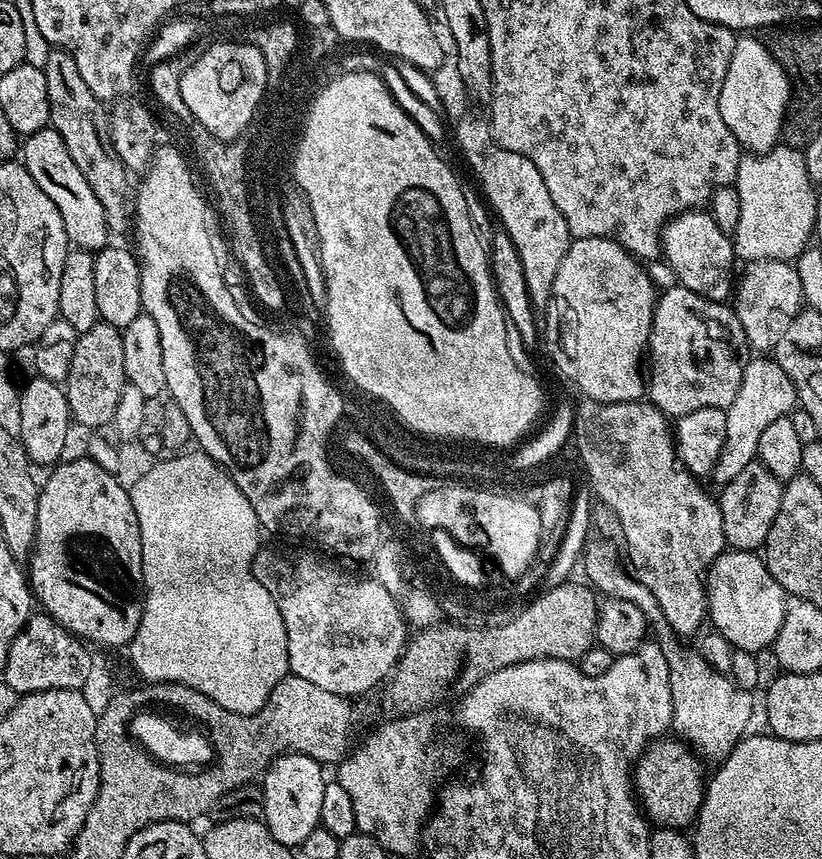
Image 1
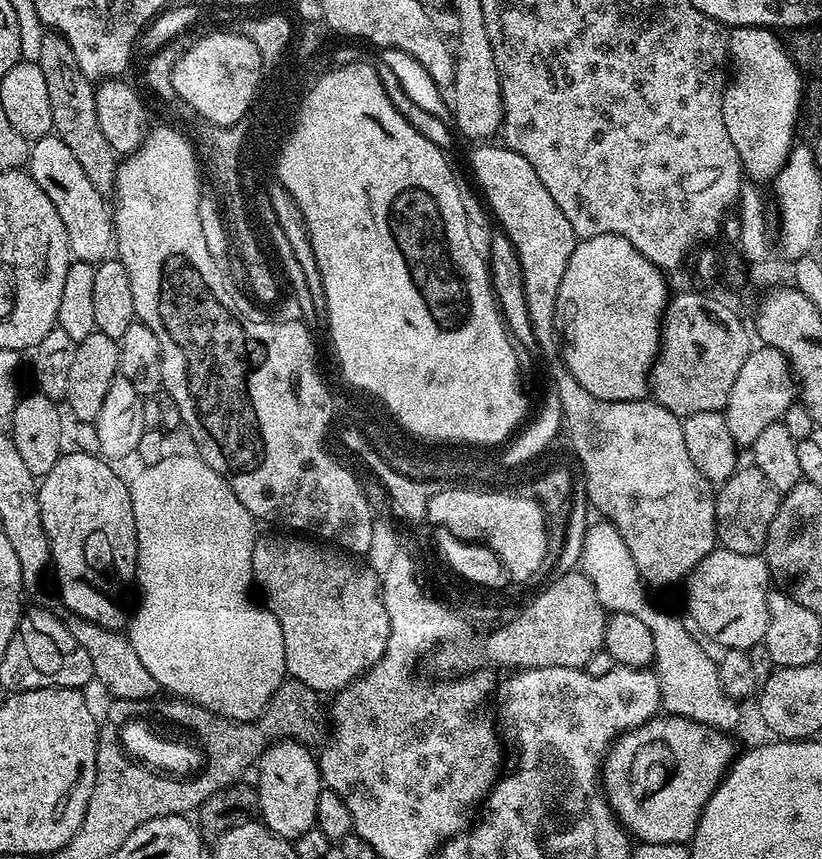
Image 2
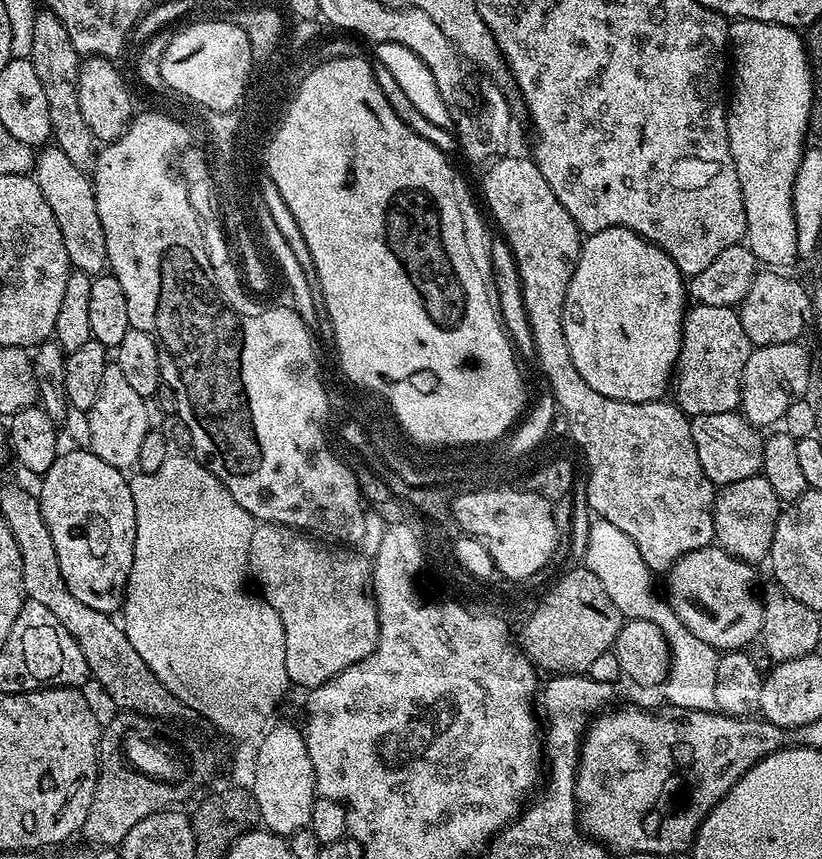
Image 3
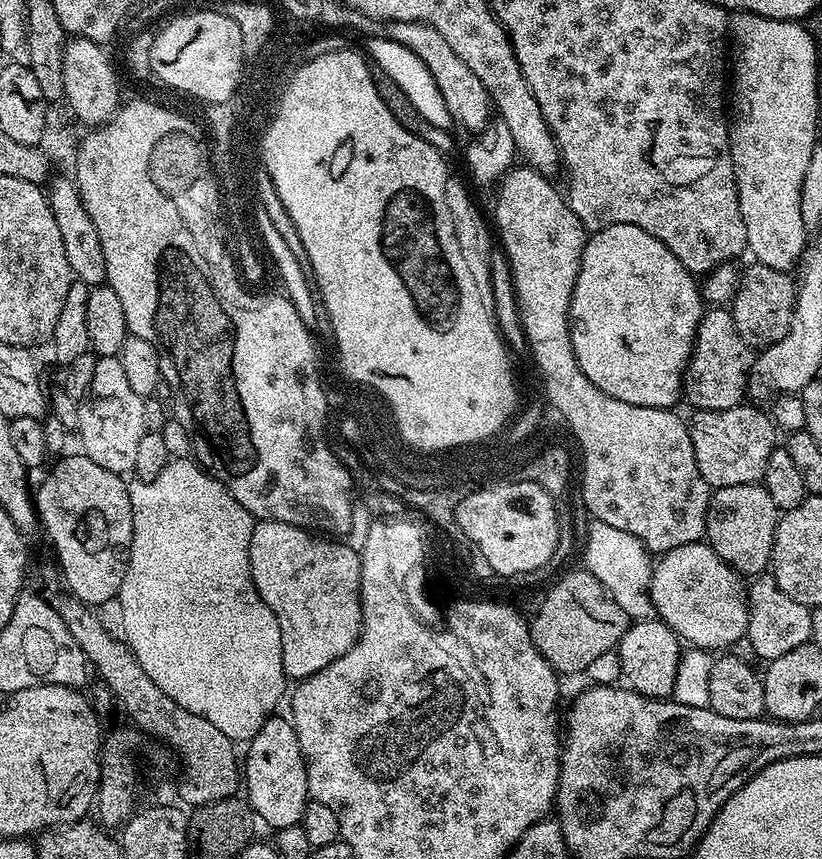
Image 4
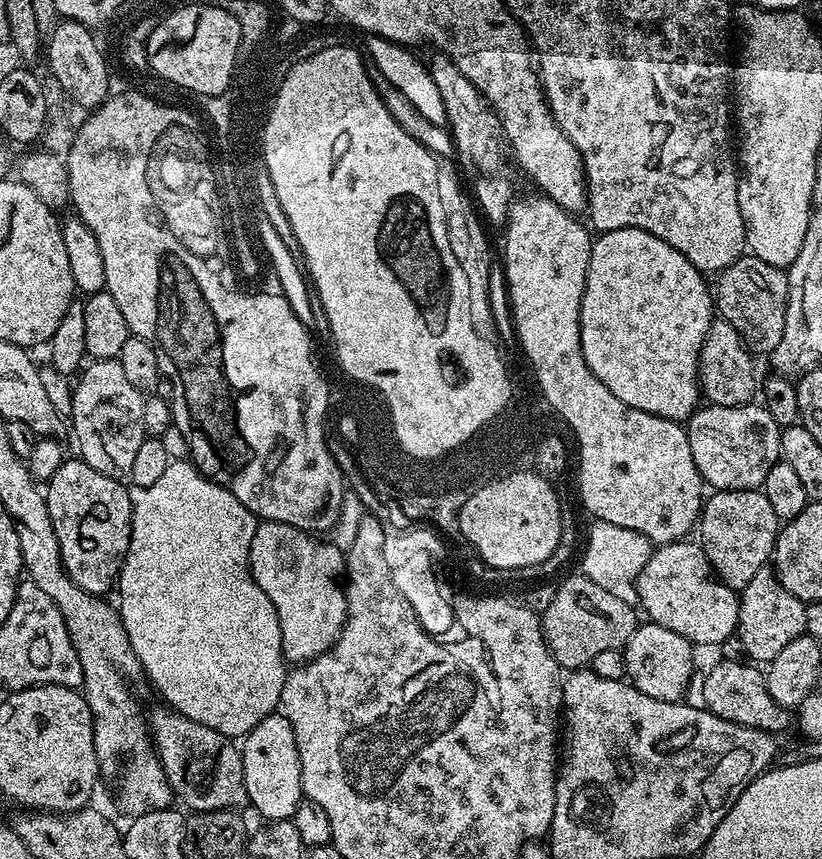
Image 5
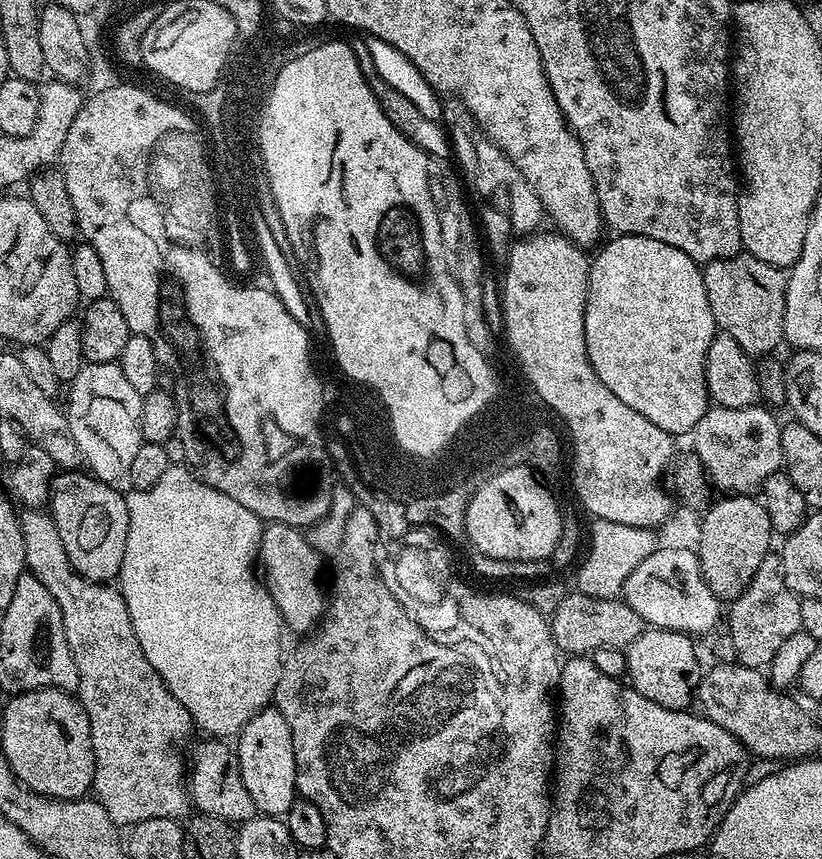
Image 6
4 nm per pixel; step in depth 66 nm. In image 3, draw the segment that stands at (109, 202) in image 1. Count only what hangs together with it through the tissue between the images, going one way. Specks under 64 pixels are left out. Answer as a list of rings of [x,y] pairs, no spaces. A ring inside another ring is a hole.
[[[47,10],[37,11],[28,59],[31,60],[38,79],[42,81],[46,103],[50,106],[52,140],[55,147],[60,148],[62,154],[66,154],[66,158],[70,158],[70,162],[78,166],[78,170],[88,172],[96,165],[98,141],[90,128],[86,126],[78,104],[78,82],[82,57],[74,50],[74,42],[70,42],[70,34],[66,34],[66,26],[58,22],[58,14]]]

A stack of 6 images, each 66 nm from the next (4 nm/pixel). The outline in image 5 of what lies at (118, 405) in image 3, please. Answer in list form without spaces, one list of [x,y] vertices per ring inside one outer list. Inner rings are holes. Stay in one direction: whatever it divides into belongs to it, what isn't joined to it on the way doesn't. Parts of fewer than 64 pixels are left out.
[[[119,359],[92,360],[79,373],[78,379],[80,381],[76,380],[72,389],[70,422],[76,444],[80,447],[79,459],[107,476],[127,477],[138,446],[142,446],[146,438],[142,422],[145,393],[130,386]]]

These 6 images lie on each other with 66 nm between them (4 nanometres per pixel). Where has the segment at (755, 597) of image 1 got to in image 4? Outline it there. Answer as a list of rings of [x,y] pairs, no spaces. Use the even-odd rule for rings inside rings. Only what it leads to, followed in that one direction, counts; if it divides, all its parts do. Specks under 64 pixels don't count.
[[[707,542],[678,546],[655,561],[648,593],[655,615],[670,626],[685,645],[728,650],[748,634],[748,589],[745,577],[718,558]]]

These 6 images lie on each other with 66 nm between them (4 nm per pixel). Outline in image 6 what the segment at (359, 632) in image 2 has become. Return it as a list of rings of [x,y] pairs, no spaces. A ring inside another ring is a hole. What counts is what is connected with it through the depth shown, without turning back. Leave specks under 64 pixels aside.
[[[269,523],[260,533],[258,564],[262,569],[262,580],[280,611],[285,629],[308,634],[321,623],[326,612],[326,588],[320,585],[320,563],[318,550],[306,539],[305,533],[288,524]]]

